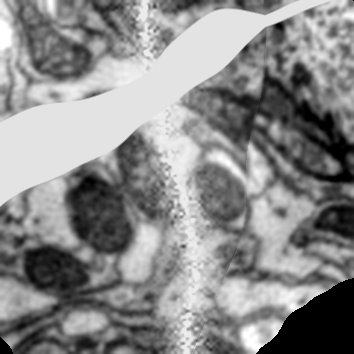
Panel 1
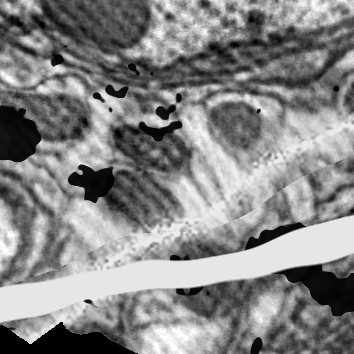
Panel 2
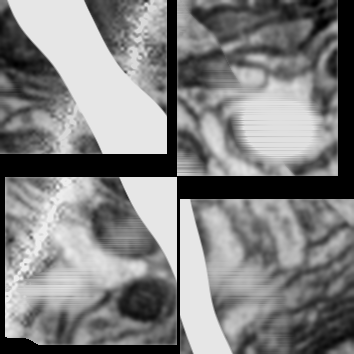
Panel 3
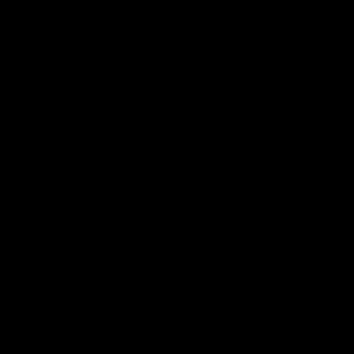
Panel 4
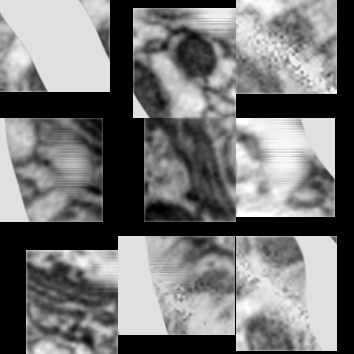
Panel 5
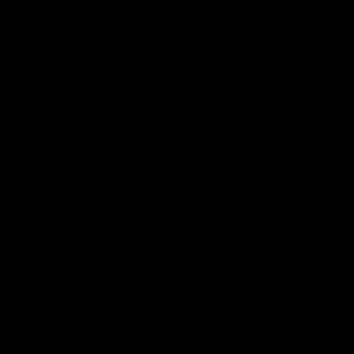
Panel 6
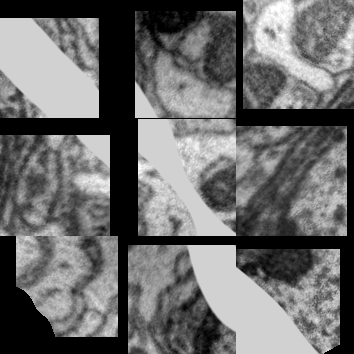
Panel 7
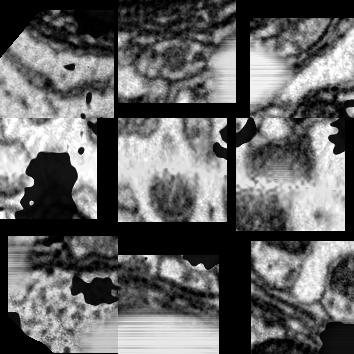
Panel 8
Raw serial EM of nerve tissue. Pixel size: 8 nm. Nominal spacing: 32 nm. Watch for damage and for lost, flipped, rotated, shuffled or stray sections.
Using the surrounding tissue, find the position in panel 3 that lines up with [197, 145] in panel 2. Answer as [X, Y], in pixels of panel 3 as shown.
[214, 153]

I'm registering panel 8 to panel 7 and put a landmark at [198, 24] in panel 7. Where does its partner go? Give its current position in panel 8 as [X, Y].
[291, 124]

